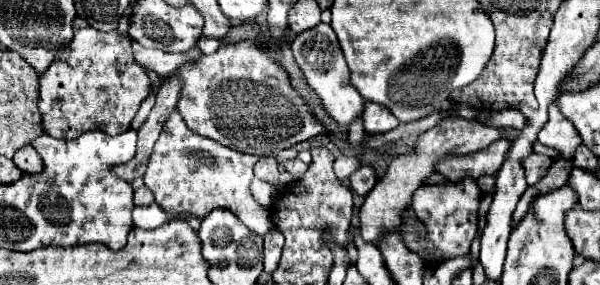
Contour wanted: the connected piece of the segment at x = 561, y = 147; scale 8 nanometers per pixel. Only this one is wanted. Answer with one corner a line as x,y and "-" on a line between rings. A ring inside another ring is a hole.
553,100
553,104
549,106
549,120
537,134
537,140
543,146
553,148
561,160
573,160
575,148
579,148
583,144
581,136
577,136
577,130
573,128
573,124
569,124
569,120
565,120
565,116
561,116
561,110
557,108
557,100

